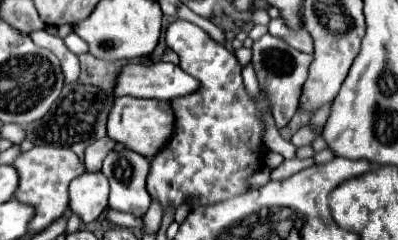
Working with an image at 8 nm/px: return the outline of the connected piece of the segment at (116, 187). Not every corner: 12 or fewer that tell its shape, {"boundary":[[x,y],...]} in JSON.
{"boundary":[[129,148],[103,160],[109,208],[143,216],[151,162]]}

